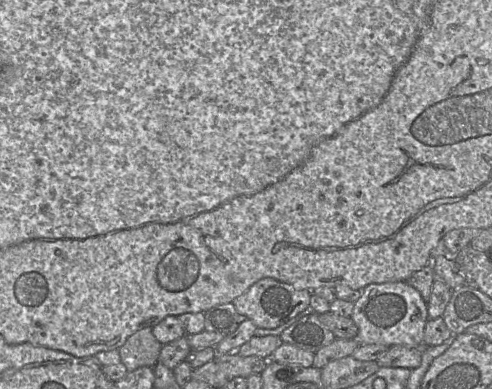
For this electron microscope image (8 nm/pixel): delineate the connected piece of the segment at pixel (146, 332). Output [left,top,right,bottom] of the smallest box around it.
[118,328,162,372]

